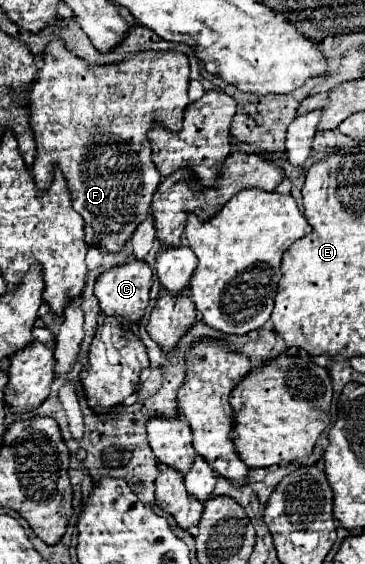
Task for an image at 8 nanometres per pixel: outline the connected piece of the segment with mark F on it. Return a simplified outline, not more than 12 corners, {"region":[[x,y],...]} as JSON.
{"region":[[53,38],[29,96],[31,168],[57,166],[87,246],[121,252],[181,130],[189,60],[87,66]]}

